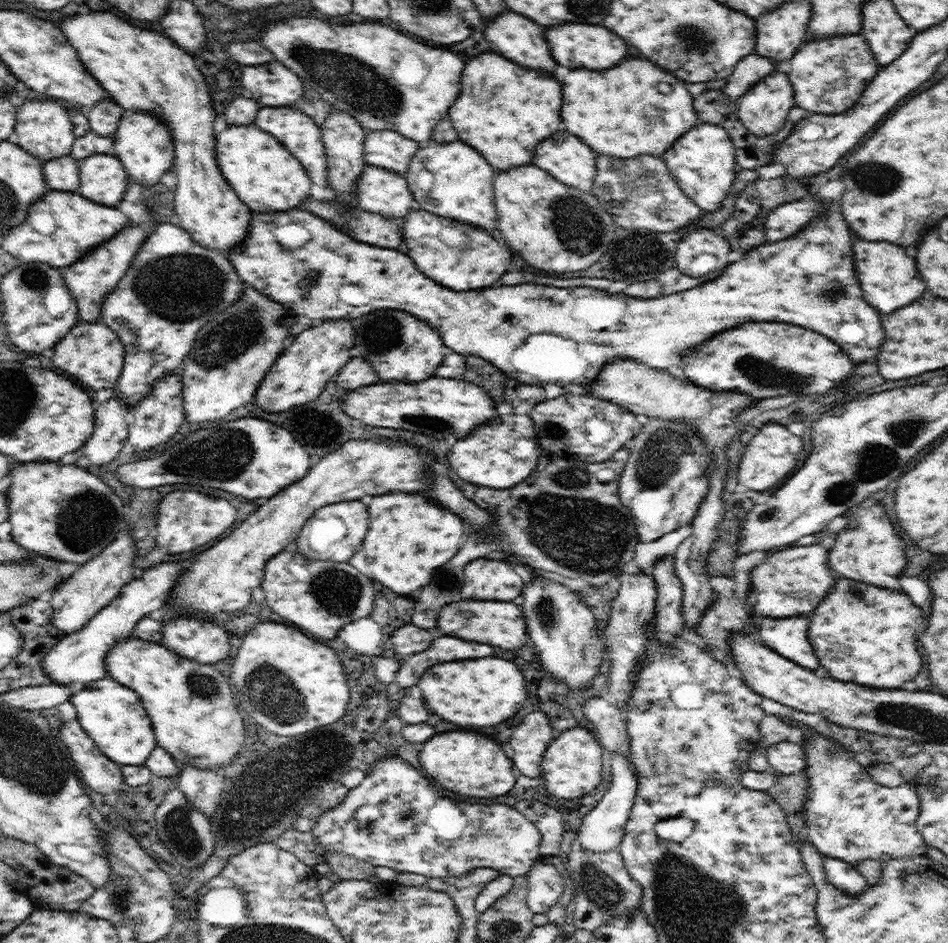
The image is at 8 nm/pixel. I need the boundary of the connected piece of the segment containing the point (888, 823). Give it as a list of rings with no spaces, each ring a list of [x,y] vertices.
[[[804,729],[804,752],[807,774],[807,794],[804,802],[805,827],[803,834],[825,857],[844,860],[855,867],[863,860],[872,859],[883,864],[890,859],[924,855],[929,847],[922,834],[917,829],[917,818],[920,810],[920,797],[908,781],[904,781],[896,788],[889,788],[878,784],[867,771],[867,767],[860,764],[853,752],[834,742],[832,739]]]

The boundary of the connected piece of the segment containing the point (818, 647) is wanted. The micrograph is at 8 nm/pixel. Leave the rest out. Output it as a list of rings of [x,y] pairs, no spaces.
[[[838,578],[836,586],[824,602],[816,608],[810,618],[808,638],[814,644],[814,652],[828,674],[842,682],[856,682],[874,688],[900,688],[904,682],[914,680],[922,668],[922,654],[918,652],[916,628],[922,622],[922,612],[912,604],[912,600],[896,590],[876,588],[872,584],[862,584],[858,580]]]

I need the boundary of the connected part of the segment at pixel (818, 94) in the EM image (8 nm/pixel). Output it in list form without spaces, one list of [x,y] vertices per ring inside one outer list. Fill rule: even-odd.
[[[860,32],[840,36],[836,34],[822,40],[815,38],[812,42],[804,44],[790,62],[788,78],[794,86],[796,104],[808,112],[828,112],[828,114],[844,112],[856,104],[864,88],[878,74],[880,70],[878,64],[868,41]],[[834,56],[836,56],[836,62],[834,62]]]

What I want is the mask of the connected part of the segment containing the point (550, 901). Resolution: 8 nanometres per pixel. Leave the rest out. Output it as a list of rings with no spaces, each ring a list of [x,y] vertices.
[[[540,858],[527,874],[527,905],[535,914],[545,913],[563,893],[563,876],[552,864]]]

